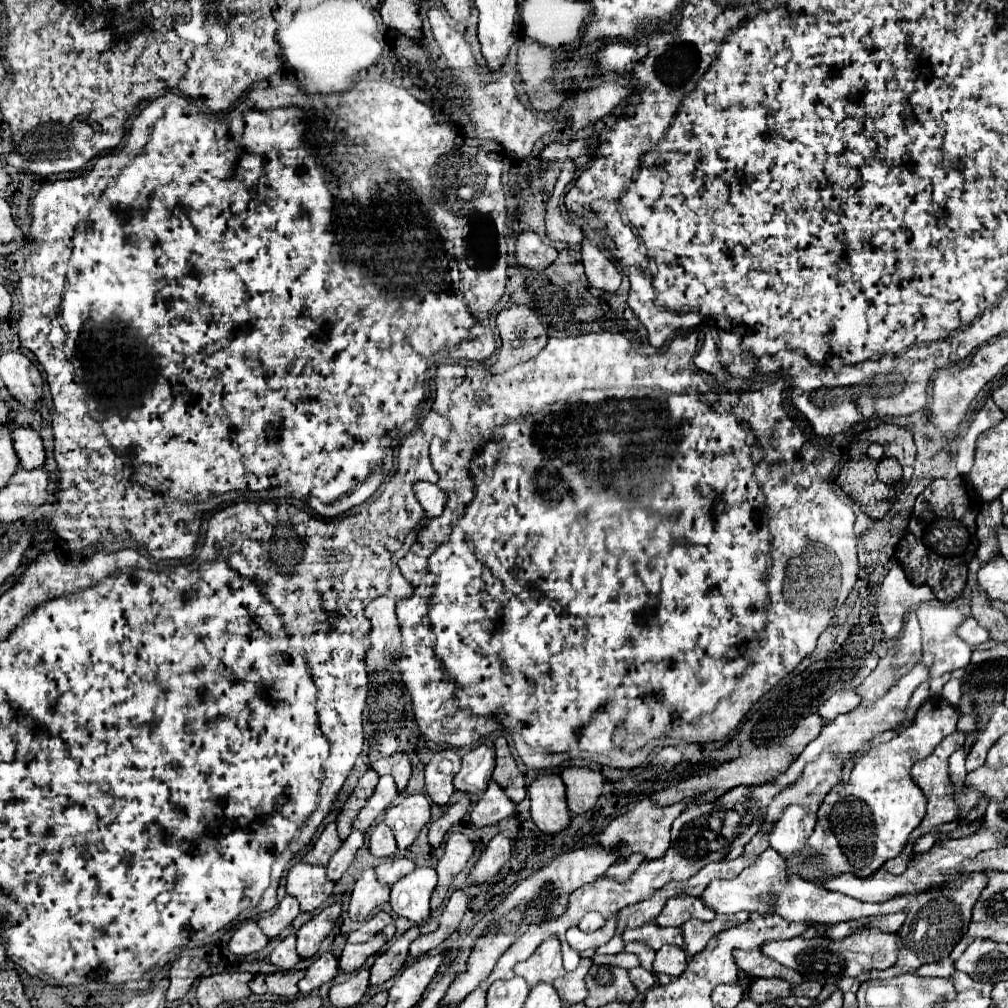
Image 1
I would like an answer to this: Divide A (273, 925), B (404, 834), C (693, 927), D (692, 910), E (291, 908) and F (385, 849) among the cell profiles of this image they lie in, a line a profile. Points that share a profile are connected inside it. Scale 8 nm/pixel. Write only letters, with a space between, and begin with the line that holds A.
A E
B
C
D
F

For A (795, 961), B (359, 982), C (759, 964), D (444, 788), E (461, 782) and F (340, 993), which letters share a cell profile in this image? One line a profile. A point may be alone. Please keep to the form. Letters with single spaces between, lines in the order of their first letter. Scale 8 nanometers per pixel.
A
B F
C
D
E

